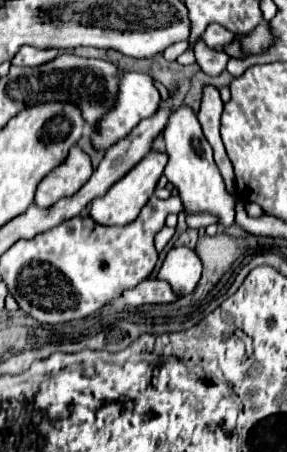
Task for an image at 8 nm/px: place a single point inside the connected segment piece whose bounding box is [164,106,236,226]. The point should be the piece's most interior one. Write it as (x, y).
(191, 170)

